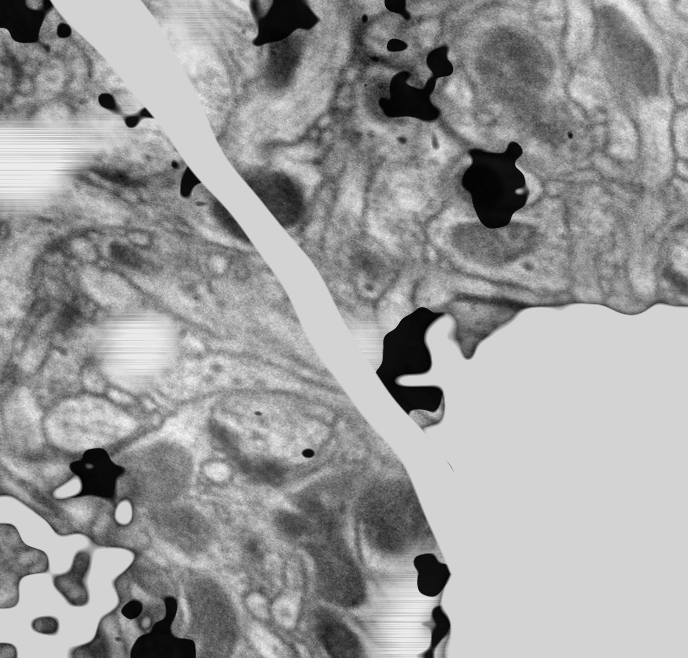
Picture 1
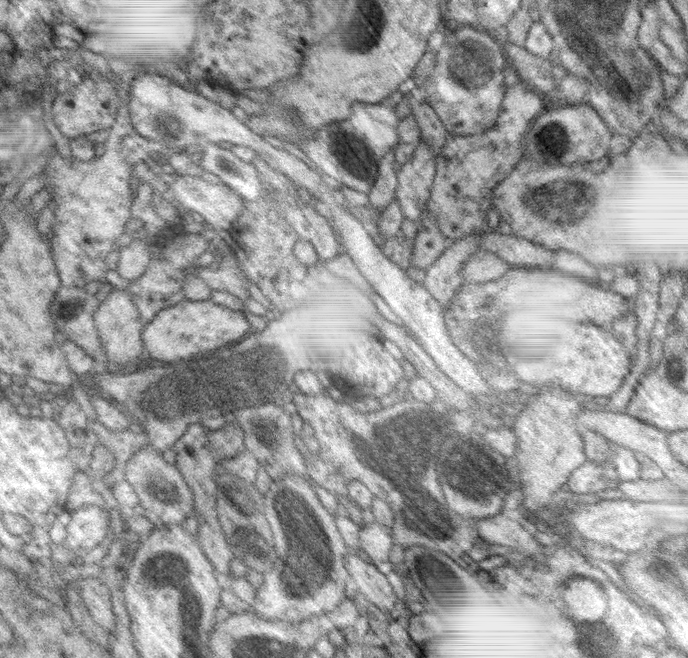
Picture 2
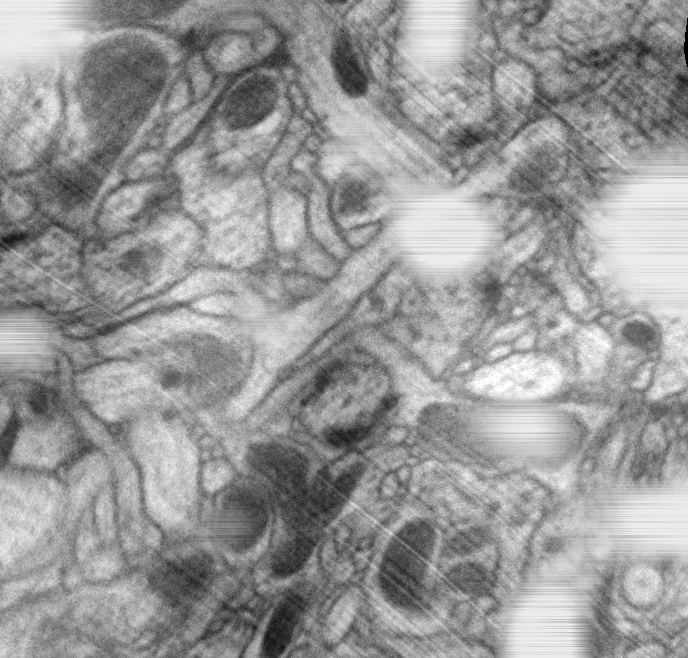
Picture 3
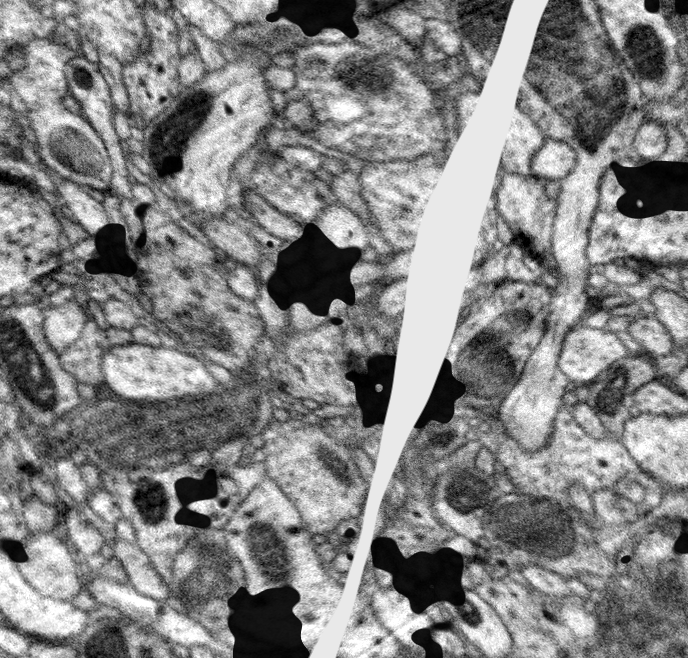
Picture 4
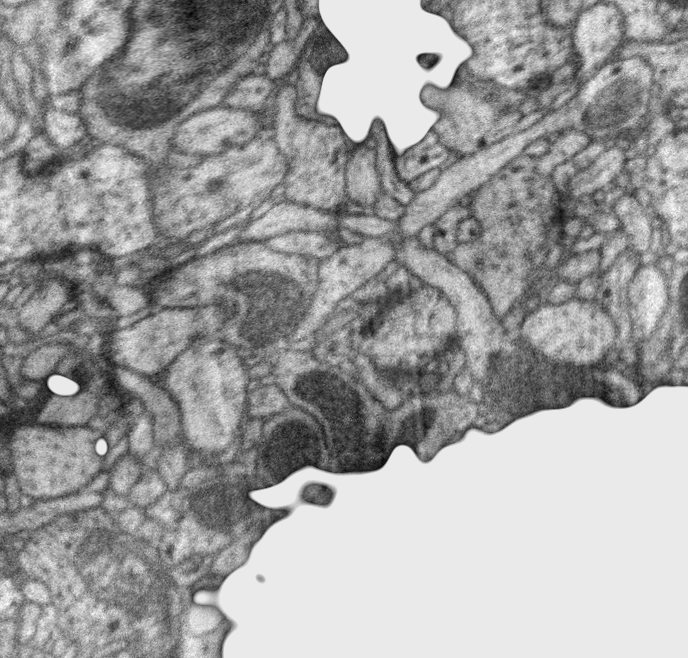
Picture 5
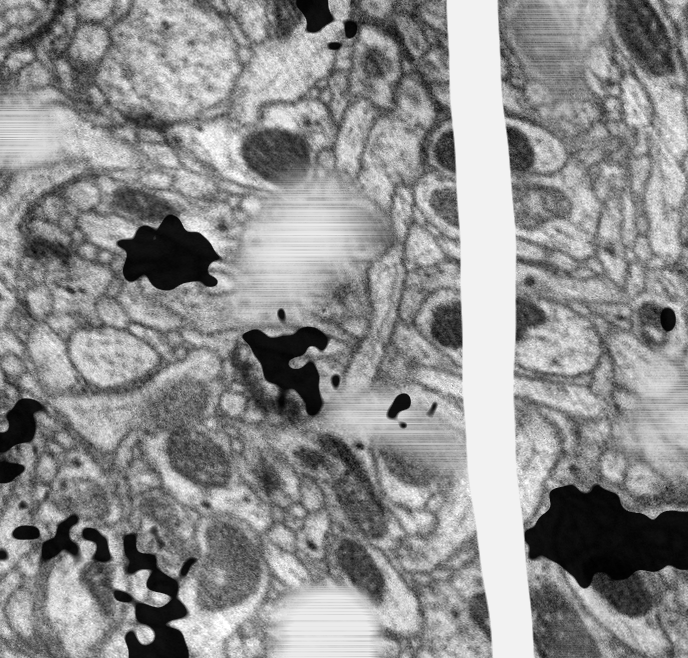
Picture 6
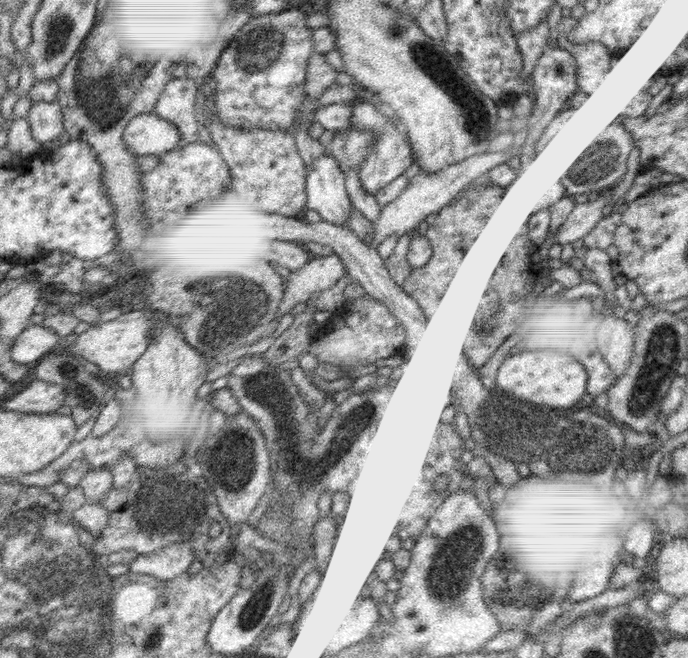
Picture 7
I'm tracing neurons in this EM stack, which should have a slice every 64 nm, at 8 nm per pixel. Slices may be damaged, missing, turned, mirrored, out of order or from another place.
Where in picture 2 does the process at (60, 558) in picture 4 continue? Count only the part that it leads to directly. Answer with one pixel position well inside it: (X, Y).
(86, 529)

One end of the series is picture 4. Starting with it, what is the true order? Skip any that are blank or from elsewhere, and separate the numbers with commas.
4, 7, 5, 3, 2, 1, 6

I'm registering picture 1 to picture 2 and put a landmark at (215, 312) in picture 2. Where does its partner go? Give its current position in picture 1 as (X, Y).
(109, 407)

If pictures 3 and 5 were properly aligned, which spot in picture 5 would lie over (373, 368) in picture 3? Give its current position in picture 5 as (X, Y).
(437, 299)

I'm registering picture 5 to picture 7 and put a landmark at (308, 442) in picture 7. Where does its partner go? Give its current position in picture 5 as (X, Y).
(370, 445)

